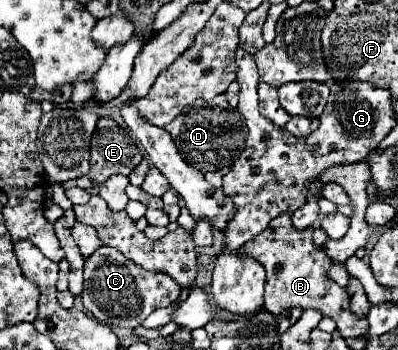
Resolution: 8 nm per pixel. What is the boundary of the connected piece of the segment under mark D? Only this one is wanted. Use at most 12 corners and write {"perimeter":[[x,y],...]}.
{"perimeter":[[221,94],[165,126],[201,172],[245,150],[245,120]]}

